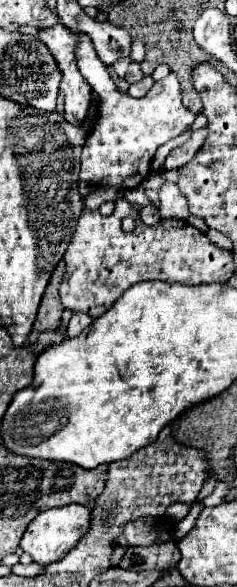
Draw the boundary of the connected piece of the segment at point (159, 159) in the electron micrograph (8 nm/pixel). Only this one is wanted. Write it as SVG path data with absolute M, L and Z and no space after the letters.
M183 132L181 136L177 136L177 138L169 140L167 144L163 144L161 148L158 148L151 164L151 172L156 172L163 166L167 157L167 152L171 152L171 150L173 150L173 146L181 146L181 142L189 140L191 136L193 136L193 132Z

